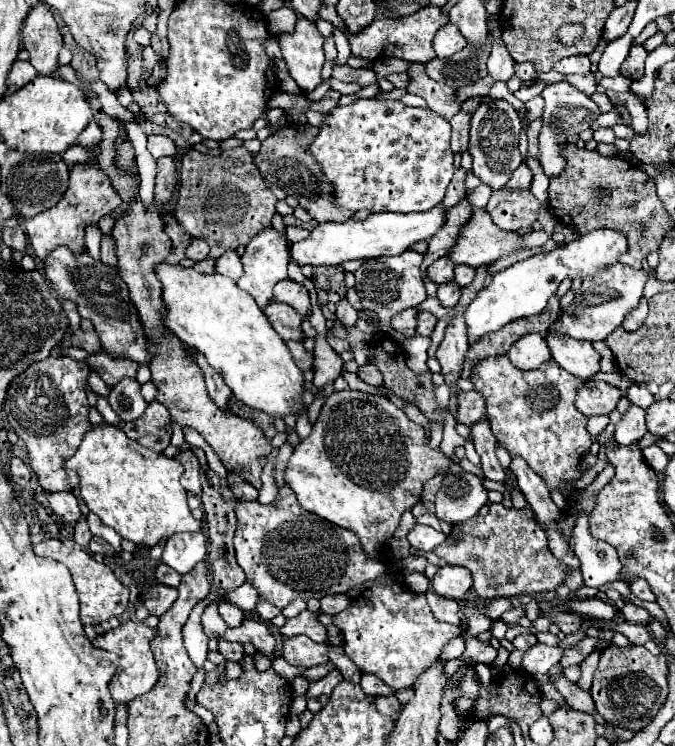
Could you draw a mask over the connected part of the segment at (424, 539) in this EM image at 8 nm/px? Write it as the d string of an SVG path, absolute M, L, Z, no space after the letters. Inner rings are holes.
M416 523L408 533L408 543L422 551L432 551L432 547L440 545L444 539L446 539L444 533L438 533L432 527L420 525L420 523Z

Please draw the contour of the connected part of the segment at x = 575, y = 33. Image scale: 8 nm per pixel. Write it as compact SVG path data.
M564 25L562 31L558 31L558 39L562 39L564 43L572 43L576 39L580 39L582 29L578 29L576 25Z

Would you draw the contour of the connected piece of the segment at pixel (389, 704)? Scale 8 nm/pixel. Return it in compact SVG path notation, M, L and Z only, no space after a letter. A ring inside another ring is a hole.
M388 695L388 697L378 697L376 699L376 705L378 705L378 711L382 715L388 715L388 717L396 717L400 713L400 701L394 697L394 695Z

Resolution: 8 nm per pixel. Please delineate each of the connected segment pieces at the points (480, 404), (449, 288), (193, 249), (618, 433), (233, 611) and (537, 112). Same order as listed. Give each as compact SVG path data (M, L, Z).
M460 391L458 395L458 409L456 409L456 421L464 425L472 425L486 417L486 405L482 395L476 391Z
M454 281L446 283L446 285L440 285L436 297L438 297L438 301L444 309L452 309L460 299L460 285L454 283Z
M192 239L190 247L186 249L186 257L192 259L192 261L202 261L202 259L208 257L208 251L210 251L210 247L208 247L206 241L202 241L202 239Z
M630 405L628 411L622 415L622 419L616 423L614 439L620 445L632 445L638 443L646 431L648 429L644 425L644 409L640 409L638 405Z
M220 603L220 605L218 605L218 611L220 611L220 617L222 617L230 627L238 627L240 621L244 621L242 609L238 609L238 607L232 605L232 603Z
M538 95L530 101L526 101L526 109L528 109L528 115L526 115L526 121L534 121L538 117L542 117L542 111L544 111L544 99Z

